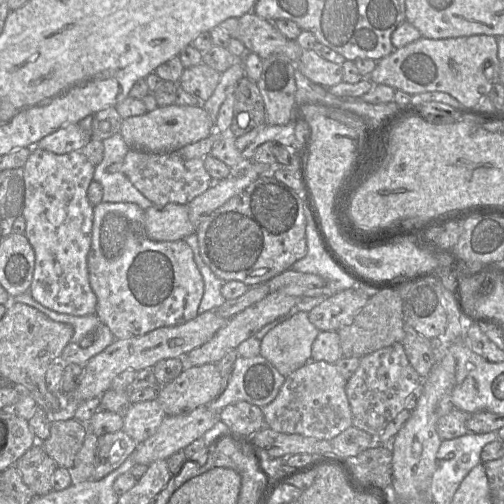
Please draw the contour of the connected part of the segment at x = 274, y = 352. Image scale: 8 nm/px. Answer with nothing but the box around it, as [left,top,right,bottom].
[260,311,319,377]

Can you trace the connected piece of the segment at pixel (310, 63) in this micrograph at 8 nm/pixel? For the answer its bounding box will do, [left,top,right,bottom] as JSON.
[296,49,343,87]

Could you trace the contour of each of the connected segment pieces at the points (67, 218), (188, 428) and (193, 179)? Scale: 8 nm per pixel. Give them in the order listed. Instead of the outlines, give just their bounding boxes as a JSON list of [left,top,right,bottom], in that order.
[[22,147,97,316],[129,406,219,465],[120,148,214,205]]

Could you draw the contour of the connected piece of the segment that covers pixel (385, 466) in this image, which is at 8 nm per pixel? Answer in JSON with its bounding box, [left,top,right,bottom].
[346,446,393,487]

